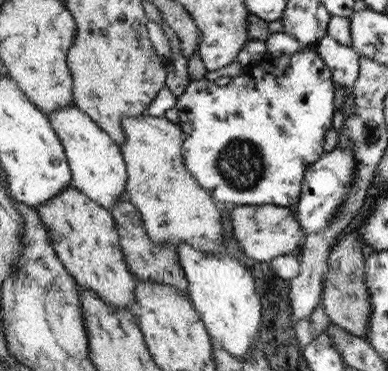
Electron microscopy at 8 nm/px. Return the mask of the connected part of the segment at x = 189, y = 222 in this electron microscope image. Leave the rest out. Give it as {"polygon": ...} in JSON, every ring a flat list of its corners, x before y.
{"polygon":[[149,115,121,118,125,145,120,148,126,164,125,192,141,213,145,230,155,246,189,244,207,256,224,253,225,230,222,209,209,191,185,167,183,131,179,124,166,117]]}

